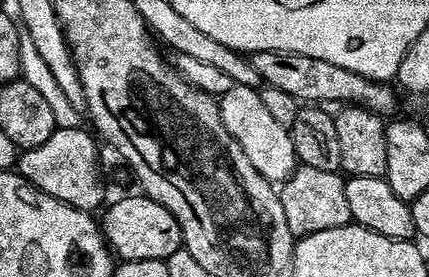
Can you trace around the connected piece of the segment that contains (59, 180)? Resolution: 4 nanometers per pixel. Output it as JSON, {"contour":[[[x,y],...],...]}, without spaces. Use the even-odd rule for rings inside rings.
{"contour":[[[83,126],[56,127],[55,132],[40,147],[24,150],[18,155],[17,170],[24,179],[47,195],[78,210],[92,213],[104,205],[105,184],[99,174],[98,141],[85,129]]]}

